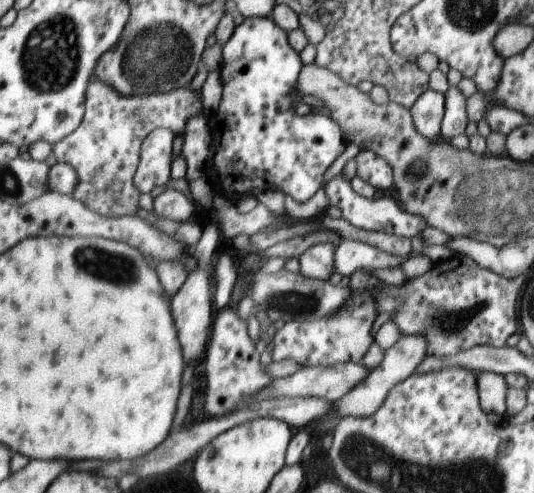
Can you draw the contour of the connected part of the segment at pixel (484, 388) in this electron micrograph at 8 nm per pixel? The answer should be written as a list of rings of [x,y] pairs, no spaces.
[[[482,371],[476,372],[476,394],[482,412],[506,416],[505,396],[507,386],[503,376],[499,374]]]

